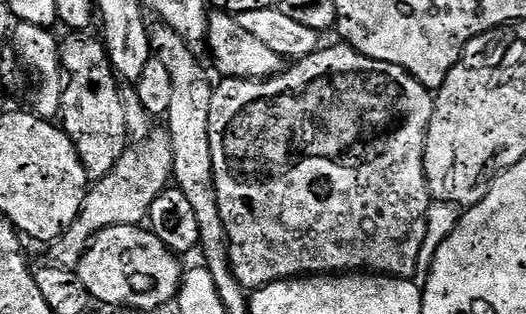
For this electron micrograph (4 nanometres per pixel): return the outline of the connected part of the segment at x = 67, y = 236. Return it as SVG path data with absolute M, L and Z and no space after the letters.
M152 130L149 137L128 146L127 152L117 161L117 165L108 175L94 180L90 184L83 208L69 229L51 240L50 262L57 267L78 268L81 257L87 252L87 246L95 240L98 231L104 231L117 225L138 227L144 222L162 191L166 191L173 179L173 145L166 130Z

